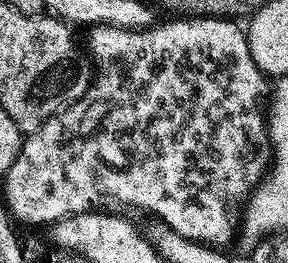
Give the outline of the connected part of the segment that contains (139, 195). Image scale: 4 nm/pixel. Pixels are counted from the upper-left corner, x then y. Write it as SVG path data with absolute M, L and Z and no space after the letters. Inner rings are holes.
M176 17L171 21L173 23L159 24L157 22L155 25L147 26L143 30L96 25L87 32L89 35L86 51L90 56L91 66L94 68L92 82L88 84L88 88L82 93L80 99L75 99L59 115L53 115L37 131L31 132L23 140L20 152L17 155L20 163L32 163L32 219L47 219L50 225L59 224L62 221L62 213L68 214L69 217L82 215L86 211L93 210L92 206L88 204L88 199L99 204L101 200L98 198L98 193L107 193L109 200L114 201L114 199L117 199L120 203L130 203L134 207L141 207L142 210L156 215L152 217L165 223L184 238L220 247L223 246L222 243L231 237L232 221L228 213L230 207L234 203L238 202L237 204L239 204L244 198L247 198L255 190L255 186L270 167L268 124L265 112L262 110L262 103L260 107L260 98L263 95L265 98L266 95L266 87L264 91L266 75L254 63L254 59L250 55L250 49L247 47L245 28L241 24L240 27L236 24L239 22L228 17ZM102 111L104 111L104 117L100 121L102 131L92 131L90 129L90 133L88 133L86 121L98 121L98 113L102 113ZM66 145L70 145L74 149L80 149L84 153L82 161L72 159L72 161L78 161L78 163L66 163L64 165L62 161L70 161L70 155L68 157L64 155L64 153L70 153L70 151L60 151ZM94 149L98 149L98 159L88 157L90 151L94 151ZM128 151L132 153L132 157L126 157Z

